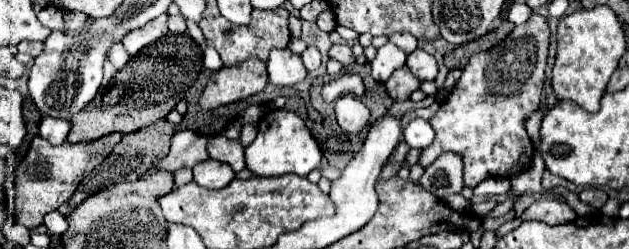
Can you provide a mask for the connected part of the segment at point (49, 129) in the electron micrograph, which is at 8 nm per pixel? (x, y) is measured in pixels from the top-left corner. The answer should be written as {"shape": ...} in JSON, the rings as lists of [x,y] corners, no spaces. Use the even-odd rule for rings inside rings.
{"shape":[[[45,116],[39,124],[39,136],[45,138],[47,142],[51,144],[63,144],[67,134],[71,130],[71,124],[67,120],[61,120],[61,118],[51,118],[51,116]]]}

